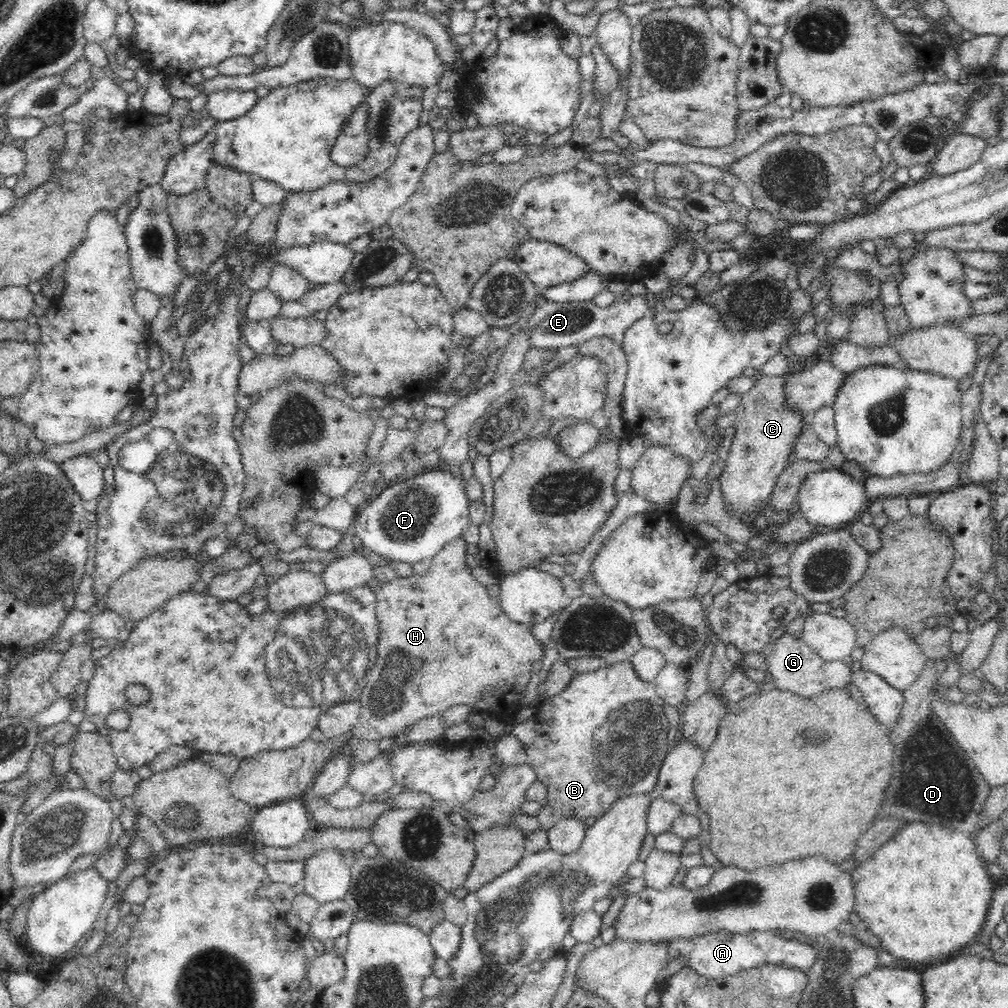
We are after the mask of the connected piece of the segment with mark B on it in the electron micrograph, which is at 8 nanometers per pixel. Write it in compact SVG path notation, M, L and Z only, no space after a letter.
M622 661L606 667L598 668L592 672L578 673L566 685L566 688L556 696L544 698L536 707L534 713L536 738L527 748L527 762L536 771L539 780L547 790L548 804L554 808L560 808L564 818L578 818L584 820L588 816L595 816L599 819L604 813L610 810L612 804L622 800L624 796L632 794L645 794L653 790L657 783L658 773L666 755L679 743L681 732L681 709L670 706L656 692L655 685L643 680L636 674L631 661Z

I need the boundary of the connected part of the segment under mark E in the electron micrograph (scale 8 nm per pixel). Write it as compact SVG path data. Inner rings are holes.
M632 295L627 301L616 299L607 307L600 307L594 301L552 302L546 300L534 314L519 325L528 329L530 348L554 350L570 345L581 345L596 337L608 337L620 343L627 328L634 321L648 313L646 295Z

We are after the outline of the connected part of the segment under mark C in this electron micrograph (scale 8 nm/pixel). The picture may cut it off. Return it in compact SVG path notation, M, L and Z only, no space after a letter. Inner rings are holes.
M813 357L801 358L792 368L792 372L784 376L762 375L754 387L742 396L735 411L735 438L730 446L729 457L719 476L720 488L724 497L724 507L738 517L751 519L758 508L766 504L774 490L776 481L783 470L789 466L789 454L794 452L798 436L804 428L804 422L810 417L794 413L786 407L786 376L798 374L803 368L812 364Z

